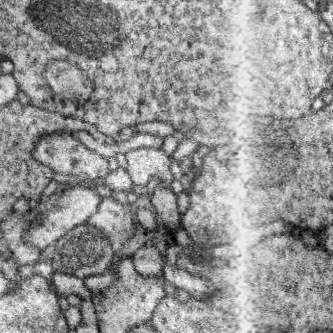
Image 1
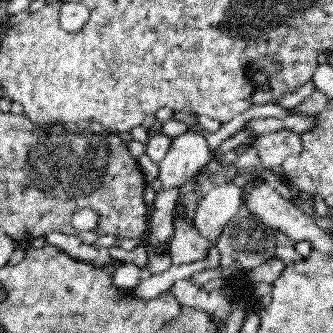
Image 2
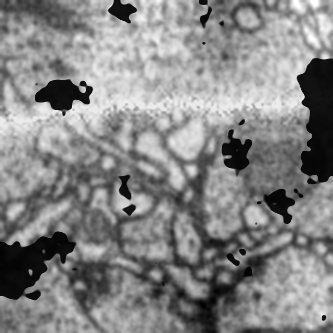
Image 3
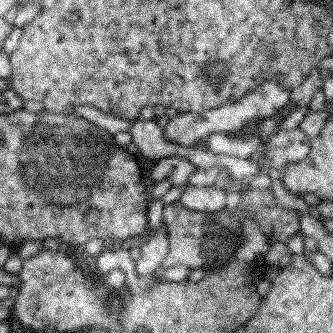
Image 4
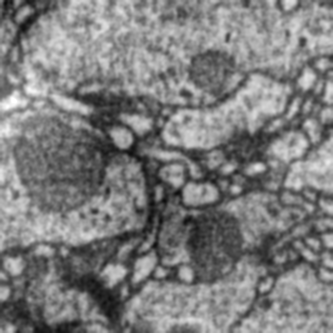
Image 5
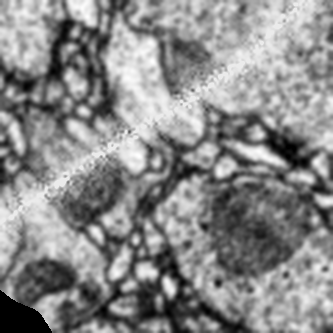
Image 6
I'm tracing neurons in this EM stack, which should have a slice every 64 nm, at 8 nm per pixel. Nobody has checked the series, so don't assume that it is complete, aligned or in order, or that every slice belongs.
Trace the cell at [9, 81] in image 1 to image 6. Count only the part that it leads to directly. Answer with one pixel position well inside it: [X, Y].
[81, 6]

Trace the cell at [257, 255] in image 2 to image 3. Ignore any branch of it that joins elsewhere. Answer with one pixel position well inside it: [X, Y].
[98, 241]

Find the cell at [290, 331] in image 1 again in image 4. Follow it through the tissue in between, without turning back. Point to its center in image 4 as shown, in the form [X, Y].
[54, 296]

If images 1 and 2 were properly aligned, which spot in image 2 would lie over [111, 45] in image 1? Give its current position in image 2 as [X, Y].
[221, 36]

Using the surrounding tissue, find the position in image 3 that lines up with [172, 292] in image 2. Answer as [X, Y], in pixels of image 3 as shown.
[172, 290]

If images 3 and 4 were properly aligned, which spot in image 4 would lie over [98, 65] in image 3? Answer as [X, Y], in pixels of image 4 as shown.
[222, 62]

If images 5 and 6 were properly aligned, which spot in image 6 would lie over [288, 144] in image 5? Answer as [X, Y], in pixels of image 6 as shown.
[82, 76]

